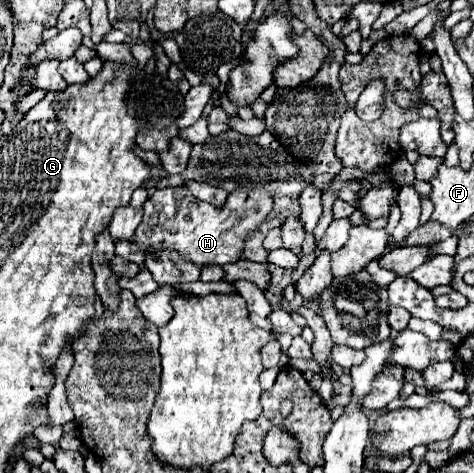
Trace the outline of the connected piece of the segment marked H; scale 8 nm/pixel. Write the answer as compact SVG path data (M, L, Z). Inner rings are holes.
M186 186L178 188L162 188L156 190L144 202L144 216L140 226L130 240L130 252L144 252L144 254L158 254L164 250L178 252L184 260L206 266L206 264L230 264L242 256L244 240L248 232L260 228L264 216L272 210L272 198L254 188L236 188L228 202L222 208L216 208L208 202L200 202L192 196Z

